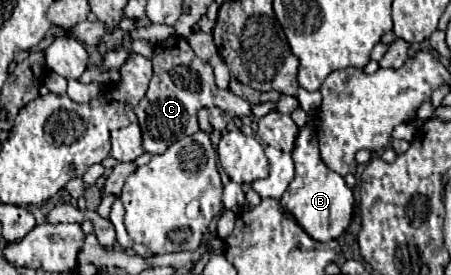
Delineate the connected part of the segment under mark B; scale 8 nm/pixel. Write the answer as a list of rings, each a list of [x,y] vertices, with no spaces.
[[[308,125],[300,129],[292,157],[296,163],[296,177],[280,199],[282,211],[286,211],[286,215],[290,215],[312,239],[322,243],[338,239],[348,229],[356,207],[352,189],[348,189],[348,185],[344,183],[344,177],[330,171],[326,163],[322,163],[320,151],[316,147],[316,131]]]

